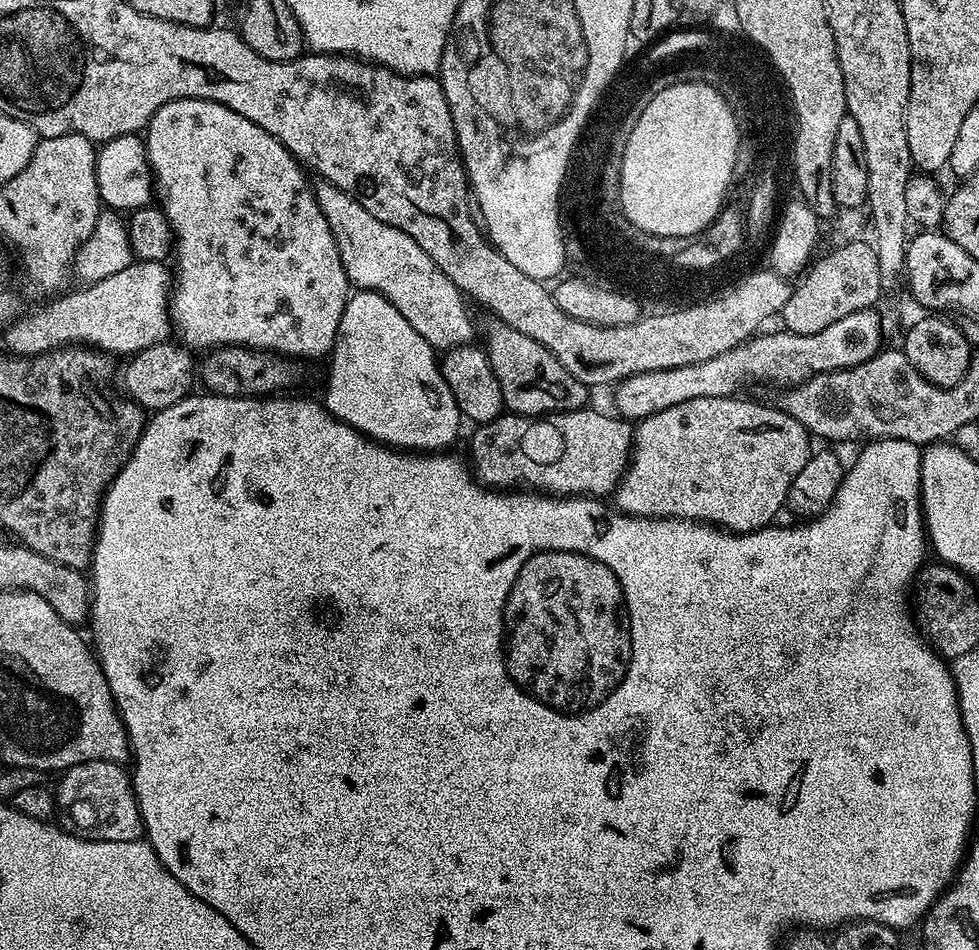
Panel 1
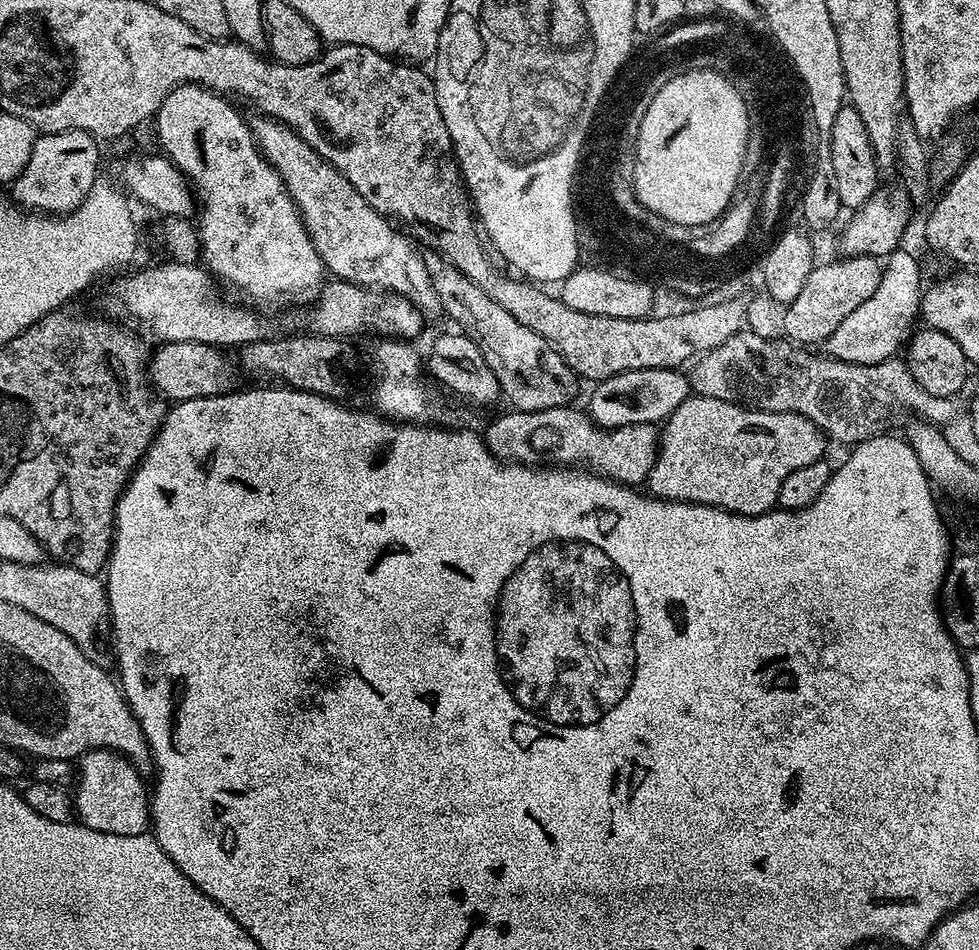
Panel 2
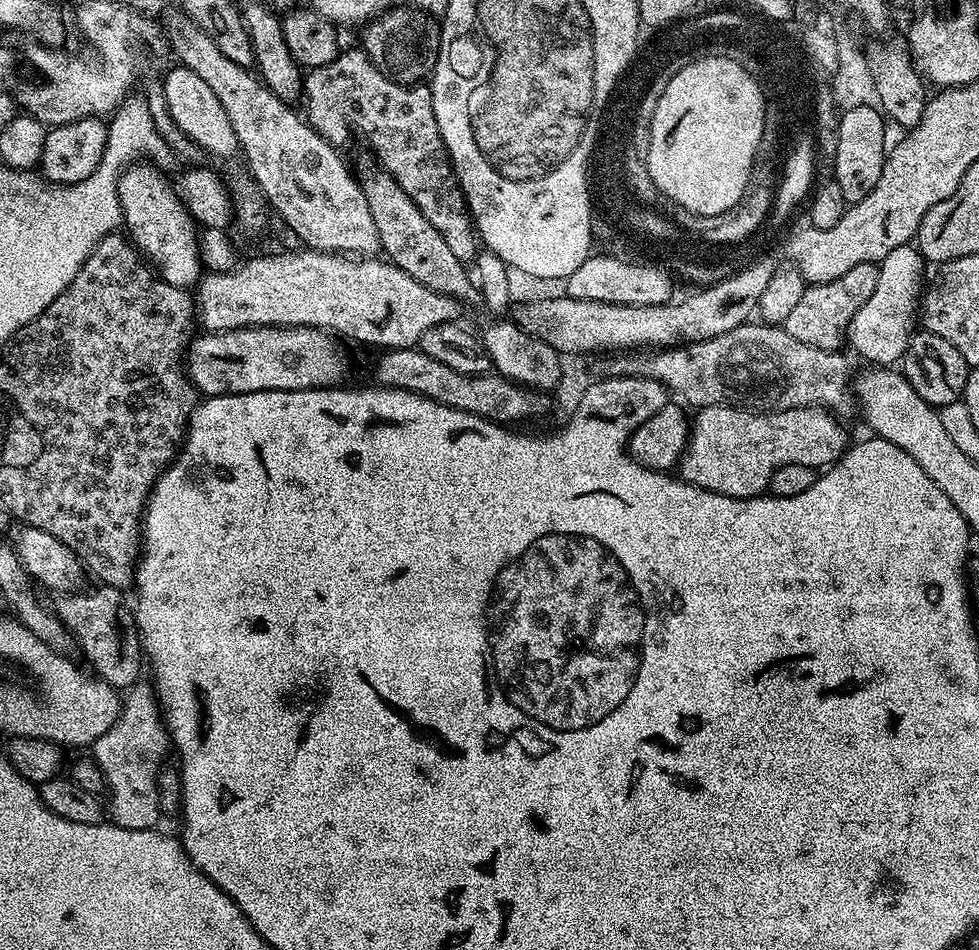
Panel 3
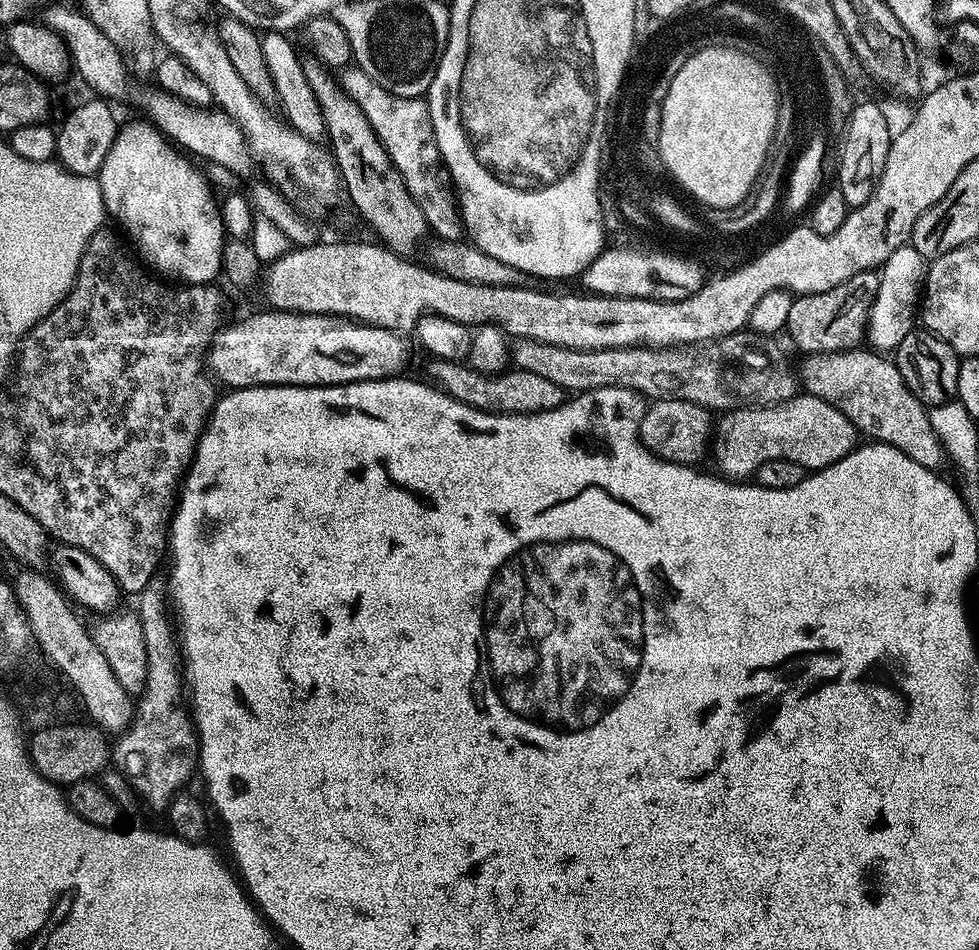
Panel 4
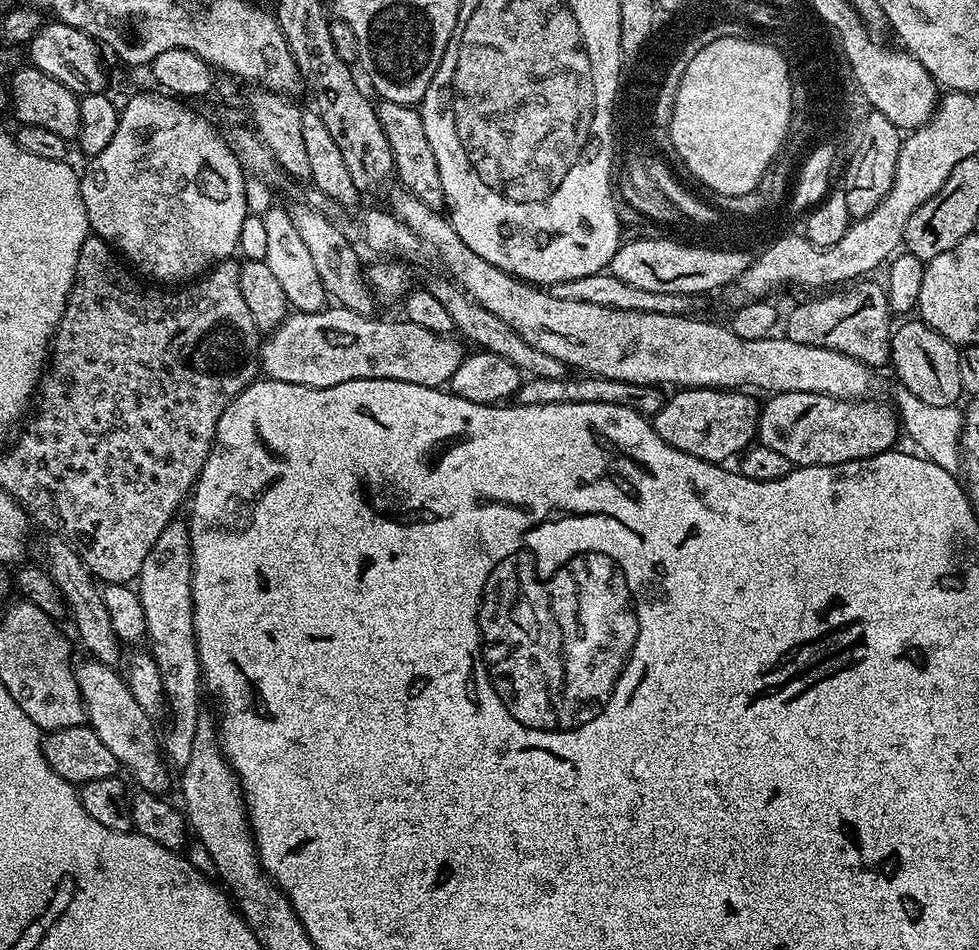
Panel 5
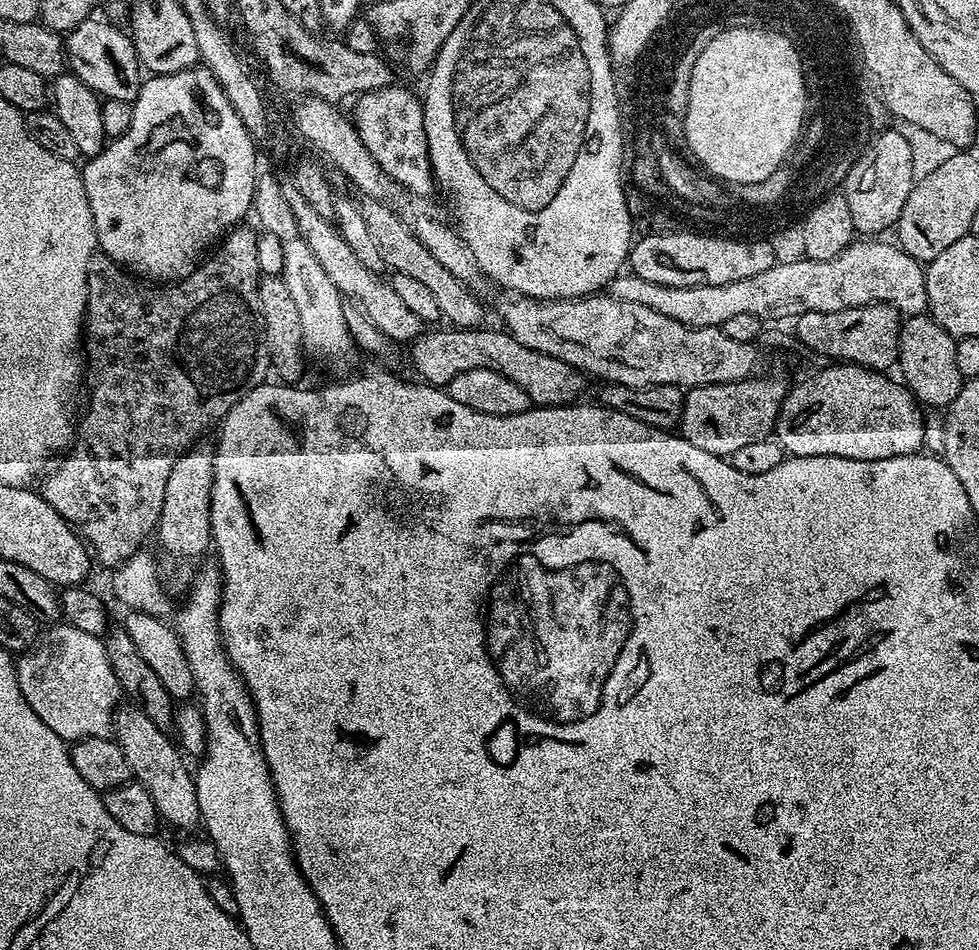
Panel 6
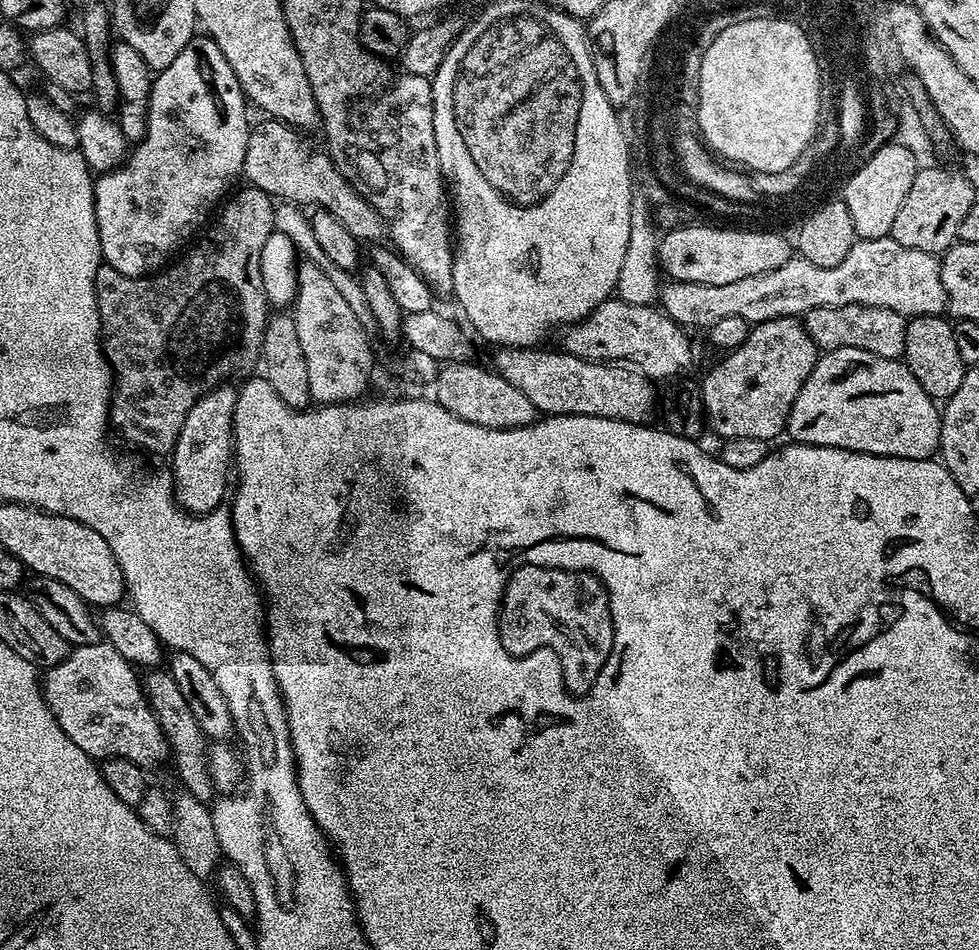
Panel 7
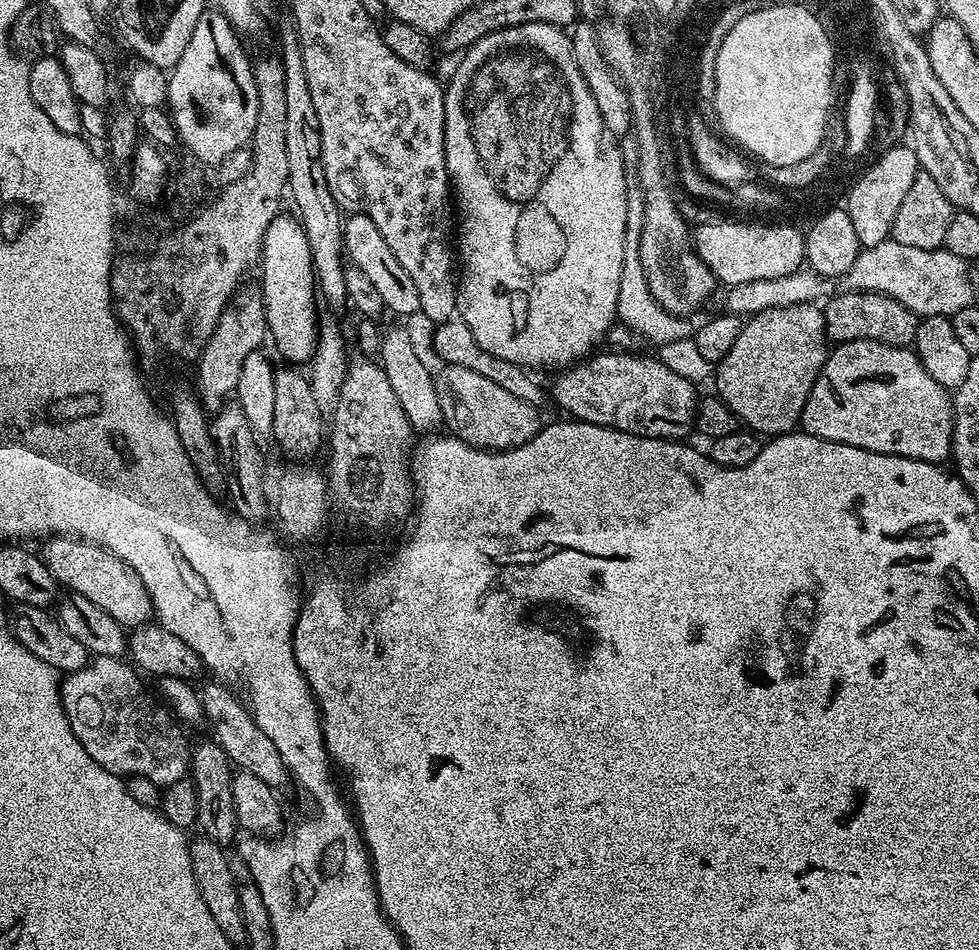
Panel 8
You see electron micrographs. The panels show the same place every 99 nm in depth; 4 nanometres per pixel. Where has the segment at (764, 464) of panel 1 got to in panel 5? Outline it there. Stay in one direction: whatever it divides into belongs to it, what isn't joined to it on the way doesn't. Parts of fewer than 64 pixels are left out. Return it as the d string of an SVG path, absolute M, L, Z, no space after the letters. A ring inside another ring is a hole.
M778 392L769 395L760 410L759 443L770 446L770 450L778 450L778 454L786 454L793 466L802 468L822 468L824 464L841 464L877 456L895 445L892 443L896 440L896 428L898 432L898 416L891 407L888 409L886 405L872 399L839 400L826 394L809 392Z

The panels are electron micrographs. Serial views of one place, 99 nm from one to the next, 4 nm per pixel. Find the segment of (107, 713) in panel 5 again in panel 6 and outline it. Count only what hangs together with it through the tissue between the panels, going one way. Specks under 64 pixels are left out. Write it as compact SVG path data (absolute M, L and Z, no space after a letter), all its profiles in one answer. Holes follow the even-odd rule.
M124 706L117 711L114 717L114 739L122 754L126 754L126 762L130 766L135 783L140 784L154 798L154 806L165 825L173 824L184 832L190 831L191 828L199 829L201 823L196 781L190 768L184 765L185 757L181 749L173 743L165 729L159 728L144 713L143 708L131 707Z

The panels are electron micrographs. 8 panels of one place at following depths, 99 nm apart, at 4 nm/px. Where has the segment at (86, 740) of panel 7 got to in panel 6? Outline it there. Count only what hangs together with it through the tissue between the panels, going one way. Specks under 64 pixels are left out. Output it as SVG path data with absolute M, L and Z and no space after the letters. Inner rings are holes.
M56 622L49 628L52 629L45 640L43 637L15 661L16 681L22 698L26 698L30 710L65 742L91 736L111 737L122 693L104 649L104 640L86 634L86 630L78 630L73 624Z

